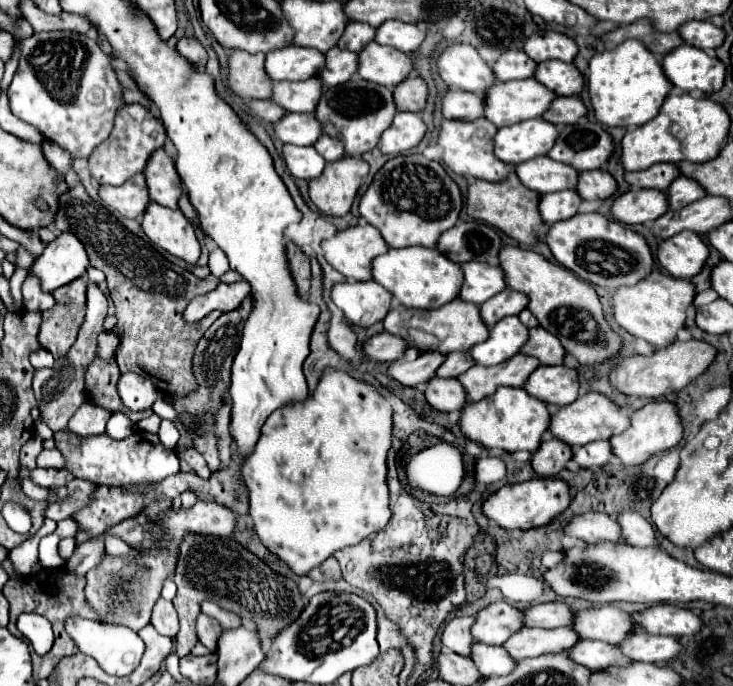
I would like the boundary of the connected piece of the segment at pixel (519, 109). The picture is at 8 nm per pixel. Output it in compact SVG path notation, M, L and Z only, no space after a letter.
M533 77L505 83L497 81L485 95L485 117L497 127L515 125L541 117L553 99L553 91L539 85Z

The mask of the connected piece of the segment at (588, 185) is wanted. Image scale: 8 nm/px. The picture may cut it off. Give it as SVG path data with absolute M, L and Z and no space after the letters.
M603 169L597 171L585 171L579 175L577 183L577 193L585 201L593 199L609 199L617 191L617 181Z

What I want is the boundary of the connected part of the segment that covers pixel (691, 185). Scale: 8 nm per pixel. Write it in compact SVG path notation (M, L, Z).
M679 175L671 187L667 189L667 197L669 197L669 207L679 211L683 205L689 205L689 203L695 203L699 199L703 199L707 195L707 191L695 181L695 179L689 179L685 175Z

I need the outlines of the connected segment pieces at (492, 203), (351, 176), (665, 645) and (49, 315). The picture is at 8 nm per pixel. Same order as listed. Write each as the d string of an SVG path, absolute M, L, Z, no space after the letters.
M511 173L509 179L501 183L473 179L469 183L467 215L503 231L505 235L515 239L521 247L533 247L537 243L537 227L543 225L543 219L539 215L539 199L541 195L537 191L527 189L515 173Z
M357 157L327 163L321 177L309 181L309 197L323 215L343 217L349 213L369 165Z
M635 633L629 639L625 639L621 645L623 655L631 657L631 661L643 661L643 663L669 663L681 653L681 643L675 637L665 635L651 635L651 633Z
M75 279L59 287L53 297L55 305L43 311L39 329L39 343L55 359L65 357L77 339L77 333L85 319L85 279Z

